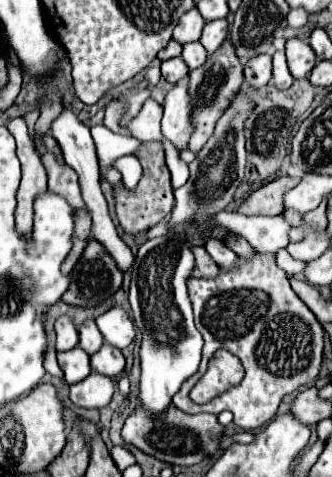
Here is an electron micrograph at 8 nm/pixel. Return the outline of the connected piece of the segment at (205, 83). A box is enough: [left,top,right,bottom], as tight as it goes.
[189,41,243,151]

